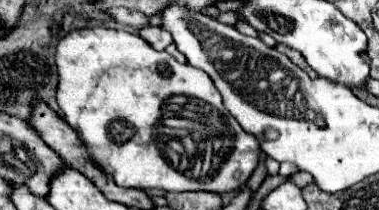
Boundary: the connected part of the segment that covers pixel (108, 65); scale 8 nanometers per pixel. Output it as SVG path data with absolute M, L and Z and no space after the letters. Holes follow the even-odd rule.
M90 27L80 31L70 31L64 35L56 45L56 67L58 67L58 89L56 99L64 113L64 121L78 133L80 141L86 145L88 155L92 161L96 161L108 175L114 177L116 183L122 187L136 187L136 189L150 189L158 187L164 191L216 191L226 193L246 183L250 173L258 165L258 151L260 141L246 133L234 119L228 115L228 111L222 105L218 89L212 85L212 79L208 79L208 73L190 65L178 63L172 55L166 51L152 49L150 43L146 43L140 35L118 31L118 29L106 29L106 27ZM164 103L188 103L188 107L198 107L198 121L204 125L204 145L202 155L212 157L212 161L206 161L210 165L218 163L218 169L212 169L210 175L200 177L188 177L180 171L176 171L160 153L154 141L156 123L162 117L162 105ZM120 121L128 123L134 129L134 135L126 141L122 141L122 133L118 131Z

